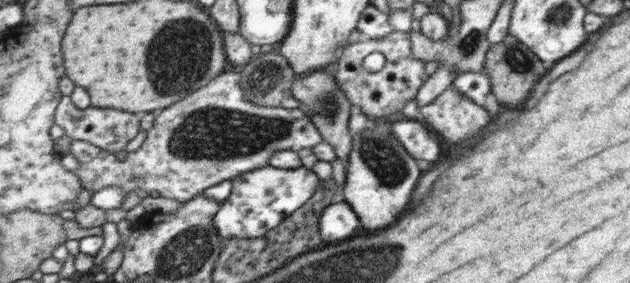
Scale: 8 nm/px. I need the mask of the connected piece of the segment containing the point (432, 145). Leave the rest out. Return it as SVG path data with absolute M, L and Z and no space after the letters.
M400 117L393 120L389 128L391 128L393 138L397 138L397 142L401 142L401 146L413 158L425 160L425 162L437 160L439 142L433 138L433 134L427 128L417 124L417 121Z

